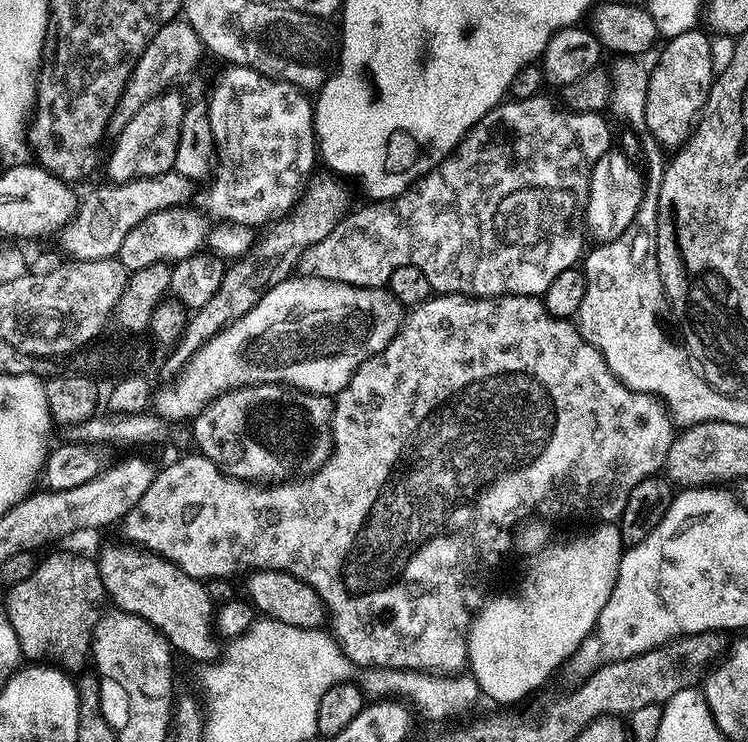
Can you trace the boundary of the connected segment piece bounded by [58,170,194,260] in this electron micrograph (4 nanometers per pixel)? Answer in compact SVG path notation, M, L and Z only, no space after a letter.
M175 170L125 184L104 182L101 188L94 189L85 200L83 197L79 201L76 215L59 230L59 251L72 260L106 260L115 257L126 234L130 234L138 222L150 218L150 214L158 214L158 210L185 205L192 194L192 188L193 181Z

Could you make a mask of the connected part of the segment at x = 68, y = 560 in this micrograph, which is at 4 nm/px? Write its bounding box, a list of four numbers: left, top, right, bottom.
[6,552,106,674]

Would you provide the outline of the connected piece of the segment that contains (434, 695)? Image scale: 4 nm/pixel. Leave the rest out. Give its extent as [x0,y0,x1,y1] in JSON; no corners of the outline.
[362,668,482,720]

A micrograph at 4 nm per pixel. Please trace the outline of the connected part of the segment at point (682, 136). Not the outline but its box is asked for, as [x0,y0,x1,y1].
[645,30,712,150]

